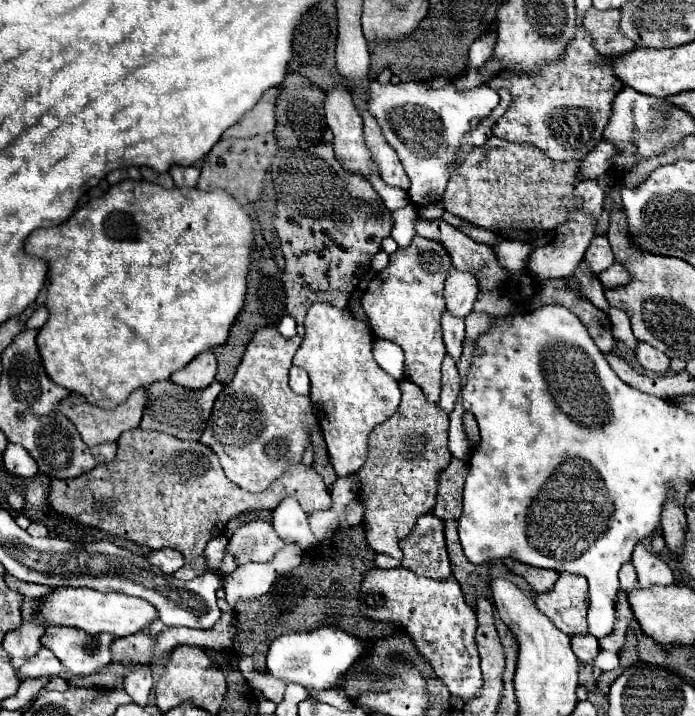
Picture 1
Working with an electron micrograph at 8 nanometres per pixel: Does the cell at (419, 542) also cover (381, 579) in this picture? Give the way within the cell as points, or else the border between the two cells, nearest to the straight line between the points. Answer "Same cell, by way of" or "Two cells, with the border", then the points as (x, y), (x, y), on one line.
Two cells, with the border (401, 566), (405, 570), (413, 571), (416, 575), (429, 577), (434, 581), (445, 581), (453, 576)

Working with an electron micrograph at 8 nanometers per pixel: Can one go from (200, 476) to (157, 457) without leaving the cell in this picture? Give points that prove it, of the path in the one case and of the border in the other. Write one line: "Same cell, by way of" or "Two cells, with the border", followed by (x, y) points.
Same cell, by way of (176, 469)

